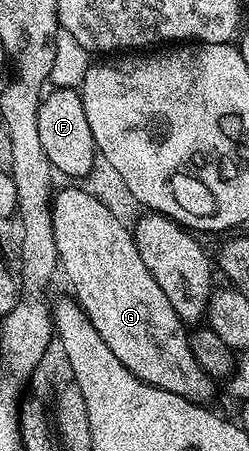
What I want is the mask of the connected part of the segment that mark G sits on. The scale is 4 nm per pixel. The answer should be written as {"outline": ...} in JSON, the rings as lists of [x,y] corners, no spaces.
{"outline":[[[69,184],[66,190],[58,189],[51,199],[57,245],[55,258],[65,269],[65,278],[73,289],[72,297],[91,320],[95,332],[103,336],[103,344],[107,344],[107,348],[111,348],[111,352],[115,352],[115,356],[119,356],[121,363],[139,380],[155,388],[175,392],[175,396],[183,396],[188,402],[204,403],[209,400],[205,398],[213,394],[214,379],[195,364],[189,344],[190,331],[175,308],[171,308],[171,300],[167,300],[163,288],[155,284],[155,276],[147,272],[147,264],[143,264],[143,256],[139,256],[132,229],[124,226],[95,195],[77,186],[80,185]]]}

